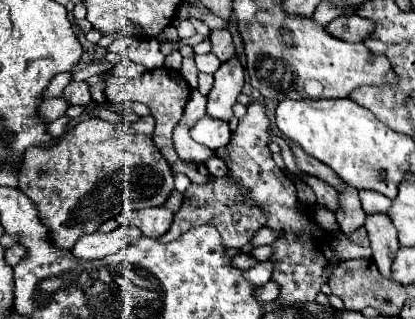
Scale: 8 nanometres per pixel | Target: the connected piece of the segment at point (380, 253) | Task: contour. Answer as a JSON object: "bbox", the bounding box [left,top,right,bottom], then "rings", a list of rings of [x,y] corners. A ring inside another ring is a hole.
{"bbox":[365,213,399,279],"rings":[[[371,213],[365,219],[365,229],[371,241],[371,249],[373,249],[373,259],[379,267],[379,271],[389,279],[391,273],[391,259],[395,257],[395,251],[399,249],[399,241],[397,241],[397,231],[391,223],[391,219],[387,219],[385,213]]]}

